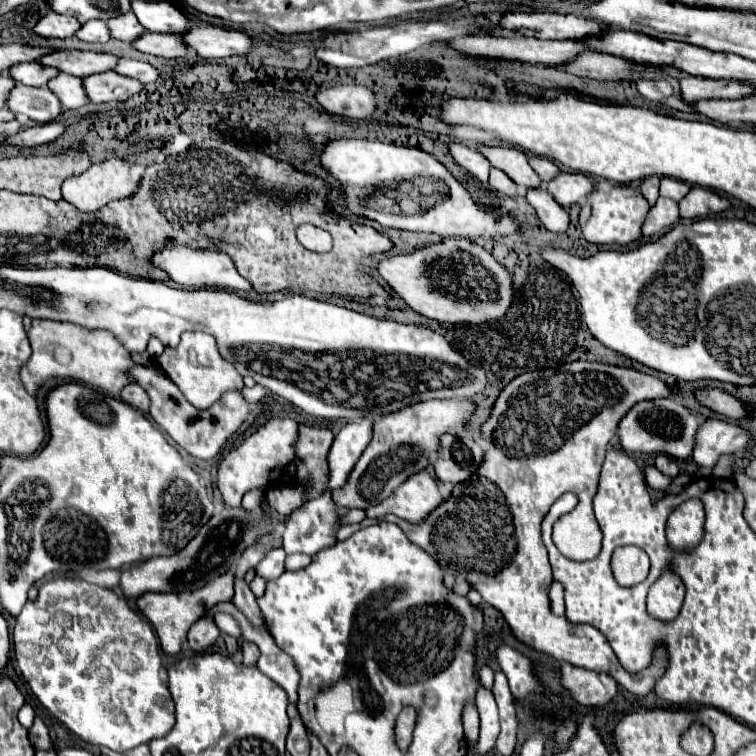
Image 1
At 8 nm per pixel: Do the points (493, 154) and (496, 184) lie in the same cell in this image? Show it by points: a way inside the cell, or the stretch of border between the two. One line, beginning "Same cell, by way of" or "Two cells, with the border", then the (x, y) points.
Two cells, with the border (491, 167), (499, 168), (500, 170), (502, 170), (502, 172), (505, 172), (521, 189)

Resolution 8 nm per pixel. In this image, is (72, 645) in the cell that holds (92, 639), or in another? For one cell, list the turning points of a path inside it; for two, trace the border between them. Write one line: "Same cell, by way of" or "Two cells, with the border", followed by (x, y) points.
Same cell, by way of (82, 645)

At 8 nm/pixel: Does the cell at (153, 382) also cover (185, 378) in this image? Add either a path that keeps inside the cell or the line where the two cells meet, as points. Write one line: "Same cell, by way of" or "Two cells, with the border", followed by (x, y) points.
Two cells, with the border (159, 370), (165, 373), (172, 382), (176, 383), (176, 386), (180, 388), (188, 402), (197, 409), (207, 410), (219, 399)

